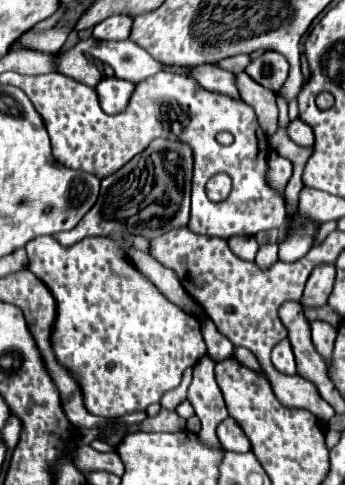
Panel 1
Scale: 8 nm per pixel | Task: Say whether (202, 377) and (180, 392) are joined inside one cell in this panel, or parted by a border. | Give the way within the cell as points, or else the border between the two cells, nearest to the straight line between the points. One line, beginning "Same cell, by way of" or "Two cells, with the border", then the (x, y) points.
Two cells, with the border (187, 400), (187, 391), (193, 377), (192, 367)

